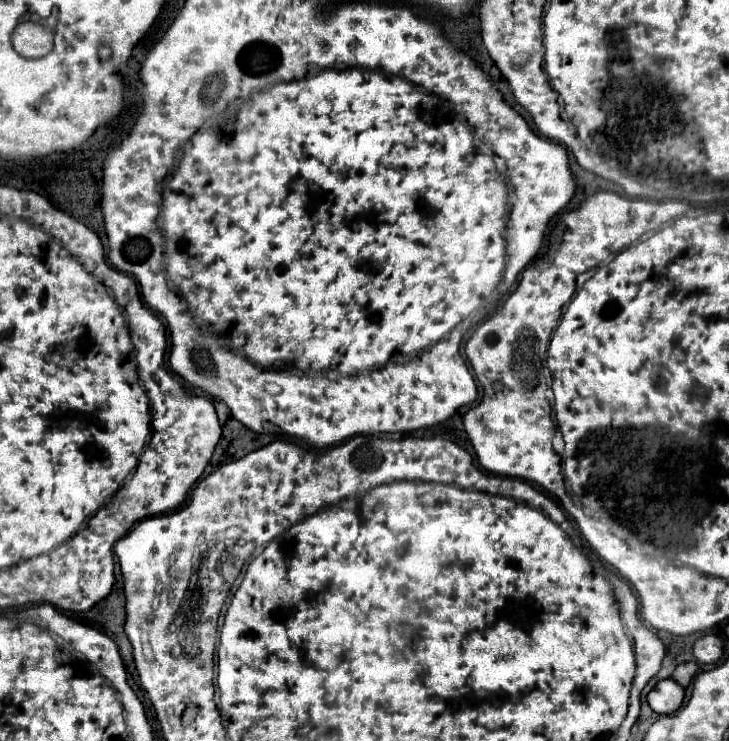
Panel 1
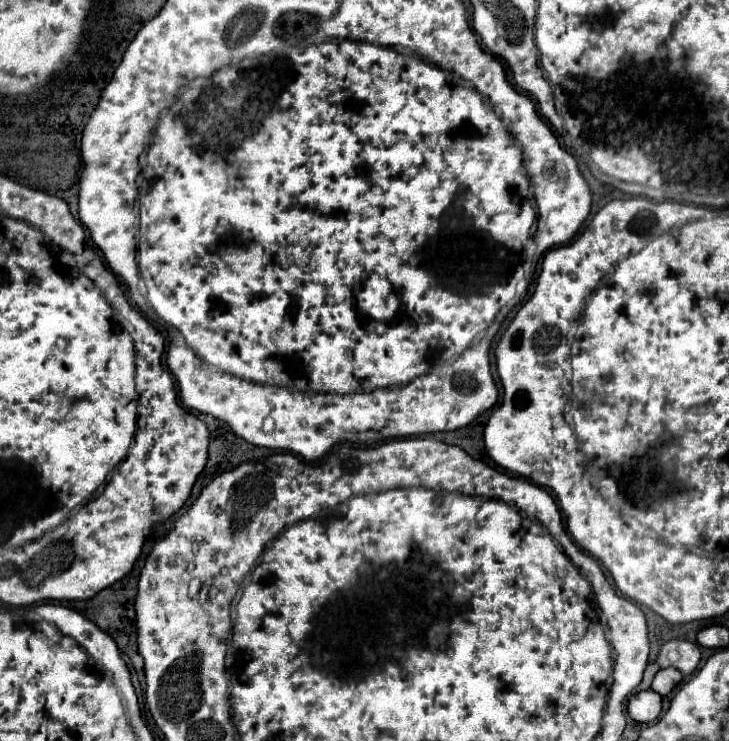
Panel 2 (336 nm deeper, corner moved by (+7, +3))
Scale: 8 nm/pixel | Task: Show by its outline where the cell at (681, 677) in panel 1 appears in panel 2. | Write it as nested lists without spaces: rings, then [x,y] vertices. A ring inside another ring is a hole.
[[[666,667],[666,669],[660,669],[660,671],[656,673],[656,677],[654,677],[654,681],[652,681],[652,689],[664,697],[664,695],[668,695],[680,681],[682,681],[682,673],[680,673],[678,669],[674,669],[674,667]]]

